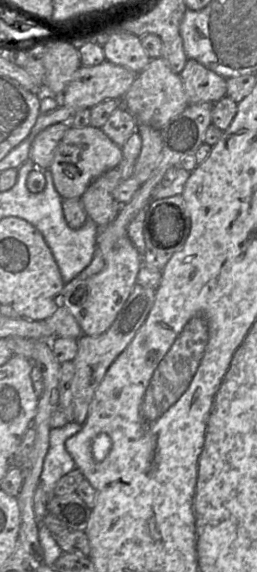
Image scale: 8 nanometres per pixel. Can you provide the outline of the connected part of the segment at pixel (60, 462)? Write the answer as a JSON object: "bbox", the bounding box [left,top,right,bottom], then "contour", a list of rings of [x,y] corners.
{"bbox":[40,422,83,503],"contour":[[[68,422],[66,425],[60,428],[51,428],[50,431],[50,443],[49,443],[49,450],[46,454],[43,470],[41,473],[40,478],[40,485],[43,487],[44,491],[48,495],[48,503],[50,498],[56,496],[54,493],[55,486],[57,482],[66,474],[71,472],[76,468],[76,463],[72,456],[66,449],[65,442],[68,438],[72,437],[73,435],[77,434],[83,425],[80,425],[77,422]]]}

